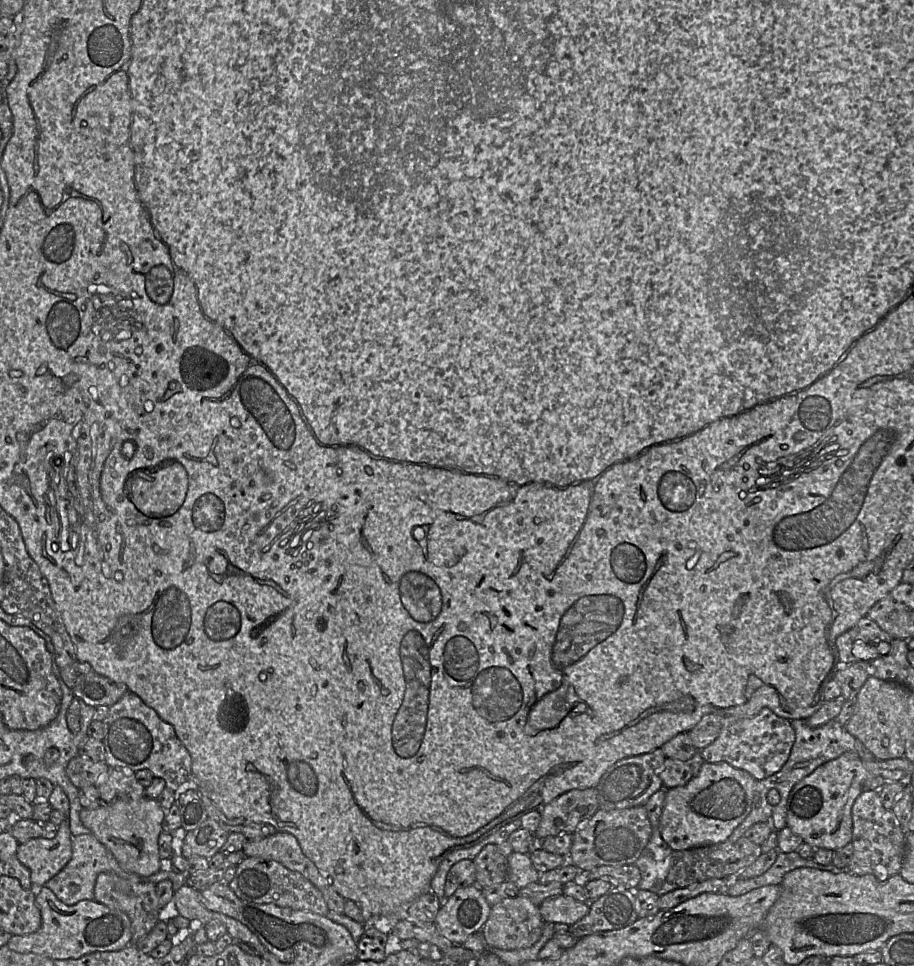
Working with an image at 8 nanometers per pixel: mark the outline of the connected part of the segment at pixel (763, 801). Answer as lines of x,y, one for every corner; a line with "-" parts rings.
805,719
790,720
795,730
795,741
793,743
789,758
783,767
775,774
757,782
753,796
753,806
748,816
738,825
727,841
735,842
743,837
745,832
758,822
770,822
774,807
769,804
767,795
770,789
775,788
780,792
780,802
787,802
791,790
803,778
811,774
820,765
833,760
845,752
855,751
855,737
852,736
843,725
836,720
831,720
826,724
812,728

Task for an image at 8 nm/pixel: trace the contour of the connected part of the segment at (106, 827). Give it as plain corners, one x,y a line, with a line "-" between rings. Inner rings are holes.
143,797
101,803
96,809
83,808
79,816
82,824
111,852
123,871
148,878
164,864
159,857
158,838
163,831
165,812
156,799

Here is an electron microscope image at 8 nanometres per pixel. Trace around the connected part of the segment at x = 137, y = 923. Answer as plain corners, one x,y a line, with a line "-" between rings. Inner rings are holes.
112,872
100,873
94,887
94,900
110,909
125,913
129,917
132,934
130,944
132,945
136,945
160,920
161,909
156,893
156,884
150,881
132,882

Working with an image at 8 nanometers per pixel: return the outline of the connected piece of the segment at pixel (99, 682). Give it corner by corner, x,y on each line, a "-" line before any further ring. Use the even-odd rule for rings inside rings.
91,671
85,678
73,689
74,696
83,700
87,705
112,706
118,702
121,697
129,691
124,683
117,683
107,677

